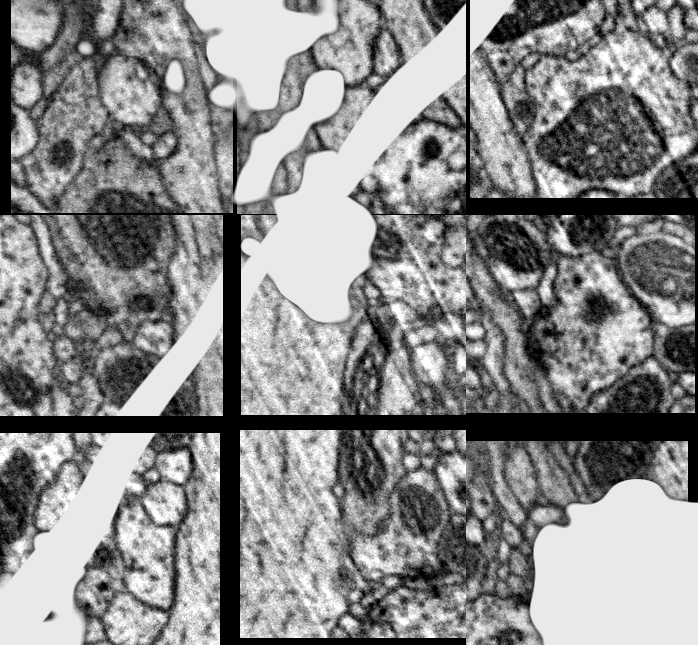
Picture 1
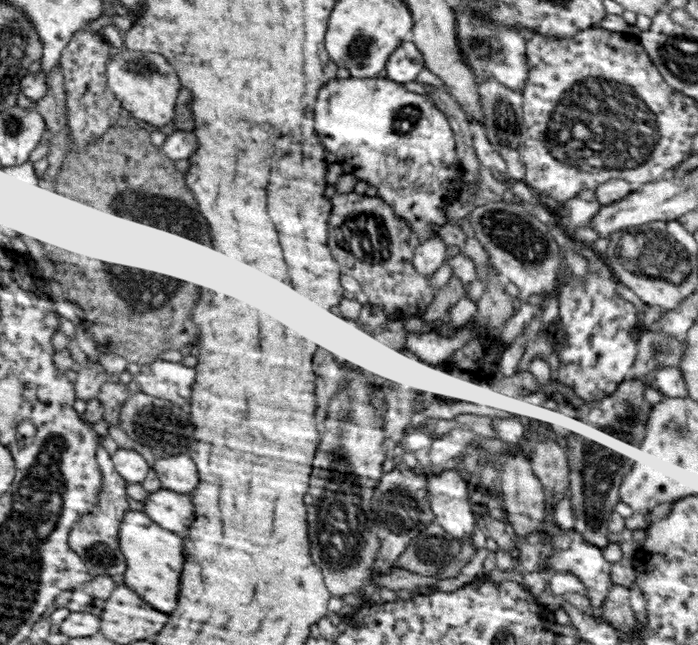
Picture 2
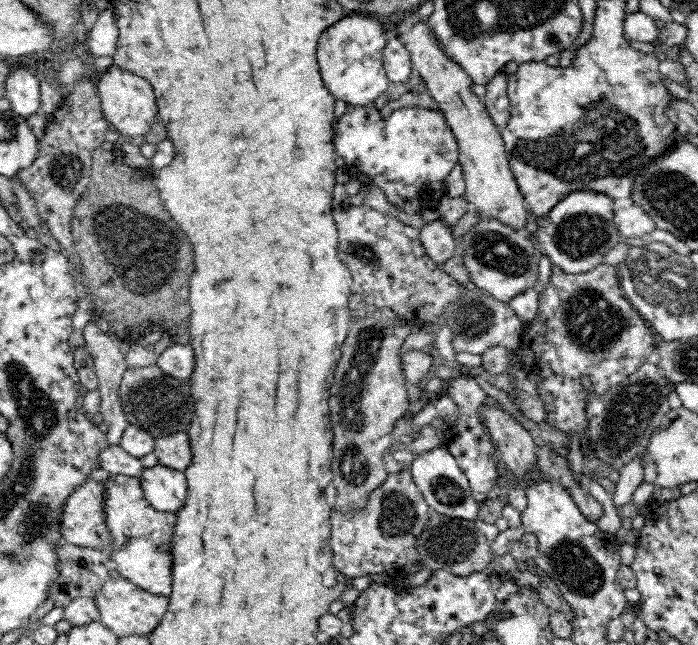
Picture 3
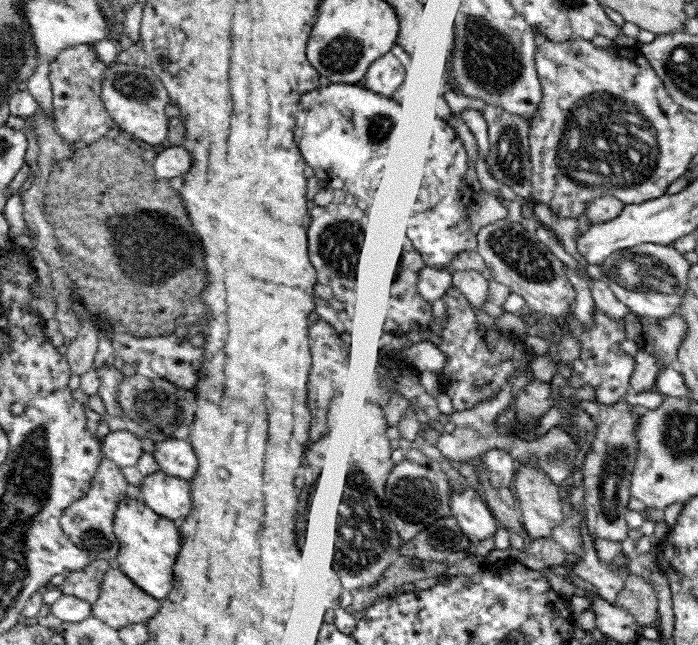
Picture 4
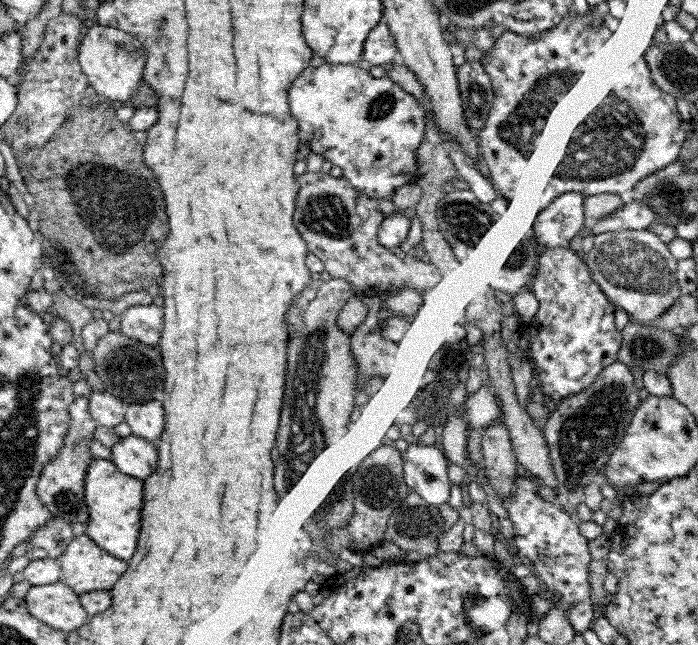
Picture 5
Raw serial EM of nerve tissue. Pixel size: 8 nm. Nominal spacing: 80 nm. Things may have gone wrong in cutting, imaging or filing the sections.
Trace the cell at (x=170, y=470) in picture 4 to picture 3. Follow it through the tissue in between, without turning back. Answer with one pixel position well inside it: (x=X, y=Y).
(x=175, y=451)

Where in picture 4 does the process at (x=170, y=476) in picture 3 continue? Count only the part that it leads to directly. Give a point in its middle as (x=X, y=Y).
(x=170, y=496)

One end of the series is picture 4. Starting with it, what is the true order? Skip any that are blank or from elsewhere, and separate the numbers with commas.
4, 2, 5, 1, 3

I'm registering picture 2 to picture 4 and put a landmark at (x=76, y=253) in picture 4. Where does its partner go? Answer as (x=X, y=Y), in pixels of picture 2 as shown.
(x=78, y=278)

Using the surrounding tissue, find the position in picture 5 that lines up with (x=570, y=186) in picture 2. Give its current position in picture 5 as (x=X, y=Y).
(x=553, y=195)

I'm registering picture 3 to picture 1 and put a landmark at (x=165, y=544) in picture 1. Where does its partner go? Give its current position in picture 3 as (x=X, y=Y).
(x=166, y=531)

